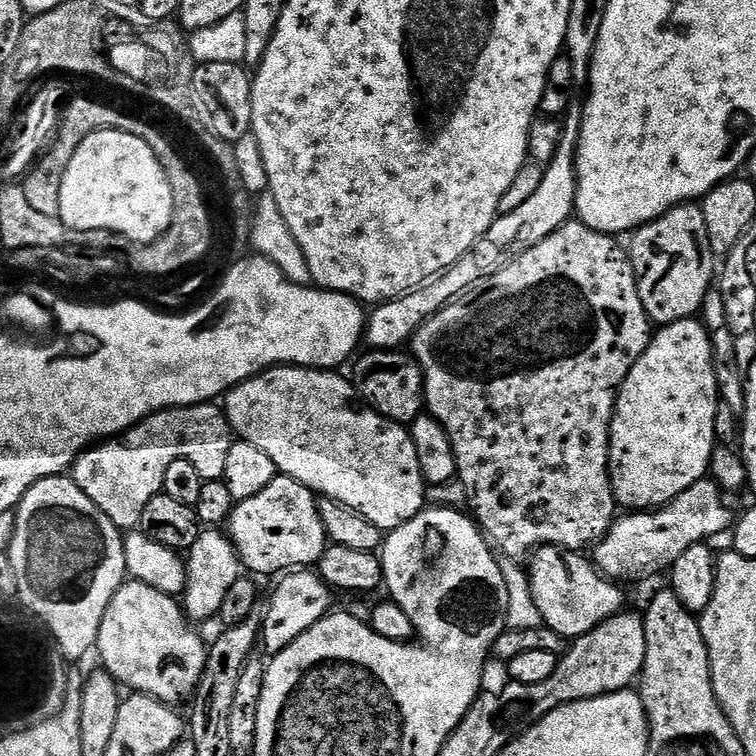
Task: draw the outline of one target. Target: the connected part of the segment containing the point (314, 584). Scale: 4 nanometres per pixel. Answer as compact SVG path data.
M293 570L283 573L276 582L276 589L268 600L268 609L262 612L260 621L260 644L268 651L269 657L286 650L286 646L290 646L299 636L306 634L310 626L314 626L333 611L333 589L329 588L327 582L315 571Z

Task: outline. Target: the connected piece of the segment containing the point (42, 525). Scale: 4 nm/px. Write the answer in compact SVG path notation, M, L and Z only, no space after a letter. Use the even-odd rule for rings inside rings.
M68 474L42 478L42 482L30 486L14 511L16 529L7 553L14 566L16 596L38 619L44 620L65 661L80 660L95 649L106 606L110 606L110 598L114 598L116 591L126 583L128 567L121 529L116 528L82 490L78 490Z

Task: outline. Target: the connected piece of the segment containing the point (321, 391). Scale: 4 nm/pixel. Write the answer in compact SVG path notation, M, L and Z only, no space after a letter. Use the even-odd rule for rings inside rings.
M299 366L269 368L259 372L257 376L252 376L249 380L243 380L236 388L231 388L223 397L222 407L224 413L228 415L228 424L231 426L233 433L239 439L258 446L258 450L263 450L274 462L277 473L302 482L302 486L306 486L311 492L316 493L317 497L334 498L334 502L342 502L342 506L350 506L350 510L358 510L358 514L362 514L362 518L370 518L370 522L374 522L374 526L378 526L381 530L397 528L406 522L410 522L410 518L417 516L426 507L426 485L422 470L418 466L418 450L414 450L411 431L405 425L396 424L393 420L388 420L385 416L377 414L374 409L369 408L360 399L355 383L347 375L344 375L344 377L339 376L340 374L336 370L302 368Z

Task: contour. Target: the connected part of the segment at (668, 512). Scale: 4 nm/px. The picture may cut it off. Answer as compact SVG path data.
M711 478L694 482L678 498L674 498L663 508L646 512L629 511L621 515L608 529L599 544L595 545L594 563L610 580L644 580L647 576L667 573L682 558L690 546L712 542L715 536L729 531L734 516L728 513L725 493Z

